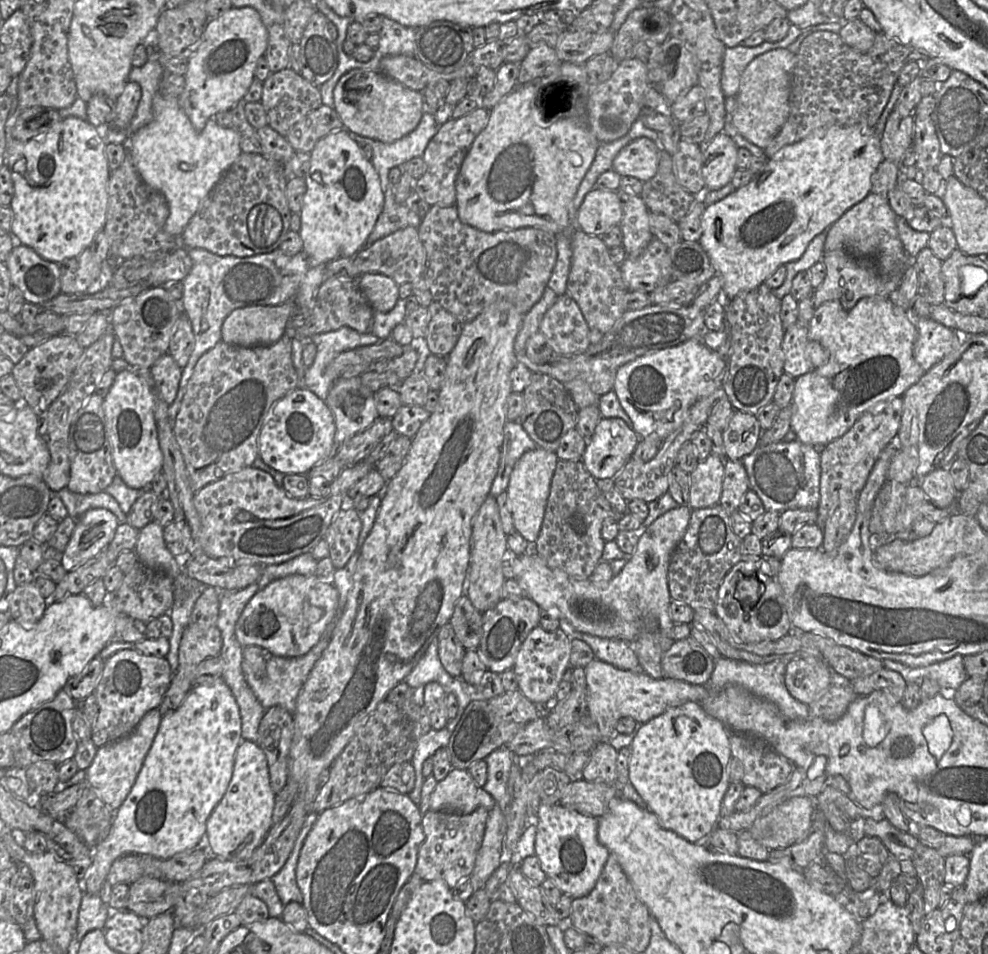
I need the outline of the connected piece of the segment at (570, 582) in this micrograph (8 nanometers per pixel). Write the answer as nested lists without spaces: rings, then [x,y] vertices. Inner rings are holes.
[[[679,505],[651,523],[641,534],[635,553],[628,555],[624,568],[609,581],[604,589],[598,588],[589,579],[575,580],[562,570],[551,569],[537,553],[533,553],[533,546],[530,551],[518,556],[523,560],[525,570],[517,577],[517,582],[524,591],[524,595],[533,600],[541,610],[556,612],[560,619],[567,621],[575,631],[581,633],[633,643],[648,623],[653,622],[660,633],[660,644],[665,653],[675,642],[673,639],[675,623],[670,616],[672,598],[668,585],[668,569],[672,554],[687,530],[691,511],[688,505]]]

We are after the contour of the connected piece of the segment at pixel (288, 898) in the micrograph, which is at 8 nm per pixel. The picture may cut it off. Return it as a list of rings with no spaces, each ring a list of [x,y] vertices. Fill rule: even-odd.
[[[313,811],[308,813],[290,856],[279,872],[271,878],[277,894],[284,906],[292,901],[303,904],[303,896],[296,881],[296,867],[298,864],[300,850],[308,833],[316,823],[317,817],[318,814]]]

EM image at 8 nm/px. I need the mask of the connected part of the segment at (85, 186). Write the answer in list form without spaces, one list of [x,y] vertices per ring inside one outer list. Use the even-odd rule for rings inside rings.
[[[73,116],[63,118],[46,134],[27,142],[8,135],[4,165],[10,169],[15,188],[10,204],[13,211],[11,235],[16,236],[23,245],[32,248],[45,260],[58,264],[89,248],[96,235],[104,230],[107,220],[111,171],[106,146],[100,128],[88,120]]]

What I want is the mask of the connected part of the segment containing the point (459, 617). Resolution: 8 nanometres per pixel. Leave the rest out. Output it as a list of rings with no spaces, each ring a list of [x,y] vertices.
[[[466,595],[456,602],[449,623],[466,650],[477,650],[482,635],[482,613],[472,605]]]

